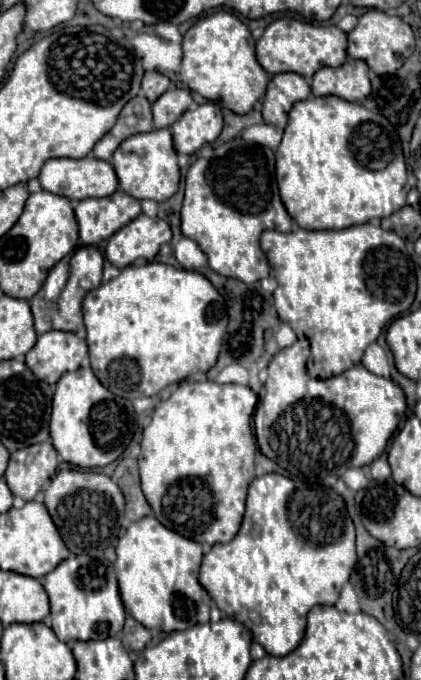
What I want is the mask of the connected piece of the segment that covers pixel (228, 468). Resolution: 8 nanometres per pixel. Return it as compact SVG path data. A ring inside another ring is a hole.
M248 372L246 386L220 384L216 376L210 380L208 373L201 373L167 386L156 396L134 400L116 396L128 413L154 412L150 426L144 428L142 454L138 456L142 490L154 516L184 538L210 546L230 542L244 516L248 484L264 474L281 474L272 470L272 460L261 453L250 428L254 406L261 398L260 390L264 390L260 372L256 374L254 380ZM250 385L257 388L253 390ZM128 401L136 401L136 410L128 409ZM157 401L158 408L154 408Z

